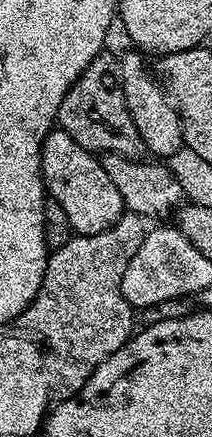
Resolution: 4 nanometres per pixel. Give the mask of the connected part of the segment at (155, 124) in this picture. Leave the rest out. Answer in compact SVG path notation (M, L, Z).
M132 50L132 51L133 52L127 53L126 56L122 55L120 57L121 85L123 86L123 98L127 102L127 110L131 114L131 122L135 122L135 130L139 130L139 138L141 139L142 142L145 143L145 152L146 153L151 154L151 152L154 152L154 154L157 155L154 157L157 157L157 158L165 158L165 157L161 157L161 156L173 156L176 154L177 151L179 151L179 150L182 151L182 148L183 148L183 130L181 129L181 116L179 115L179 113L177 113L176 107L175 107L172 99L170 99L170 97L167 95L166 89L164 87L162 87L162 85L161 85L161 88L159 85L157 85L158 77L156 75L154 75L154 73L151 71L151 68L150 68L151 73L149 73L149 68L147 65L145 65L146 57L144 55L142 55L142 53L140 51L137 51L137 50Z

